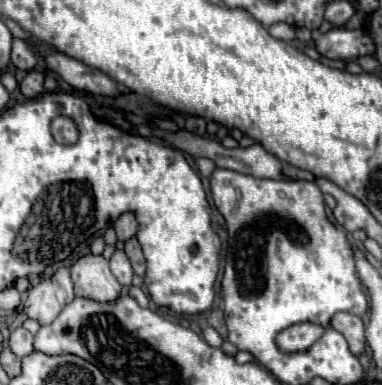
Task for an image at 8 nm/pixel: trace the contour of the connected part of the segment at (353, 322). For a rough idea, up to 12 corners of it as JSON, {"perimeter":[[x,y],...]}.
{"perimeter":[[338,312],[332,326],[348,340],[350,352],[360,356],[366,346],[360,316]]}

